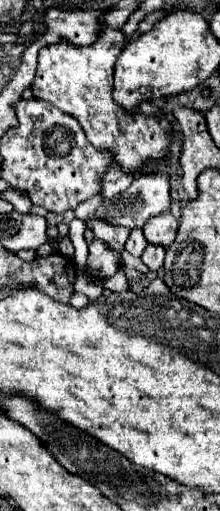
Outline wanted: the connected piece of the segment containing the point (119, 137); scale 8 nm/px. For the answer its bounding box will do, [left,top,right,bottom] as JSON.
[31,26,171,172]

